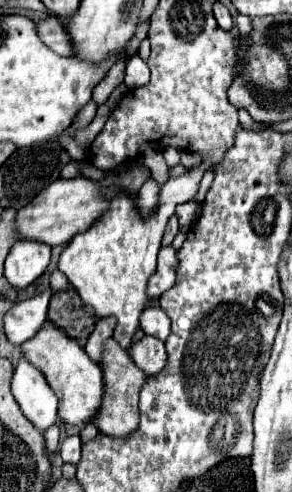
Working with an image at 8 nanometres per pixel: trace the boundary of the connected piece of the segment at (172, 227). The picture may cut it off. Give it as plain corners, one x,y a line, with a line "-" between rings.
173,214
167,222
167,230
165,230
165,236
163,236
163,246
169,246
173,242
173,238
177,236
179,232
179,224
177,224
177,216

